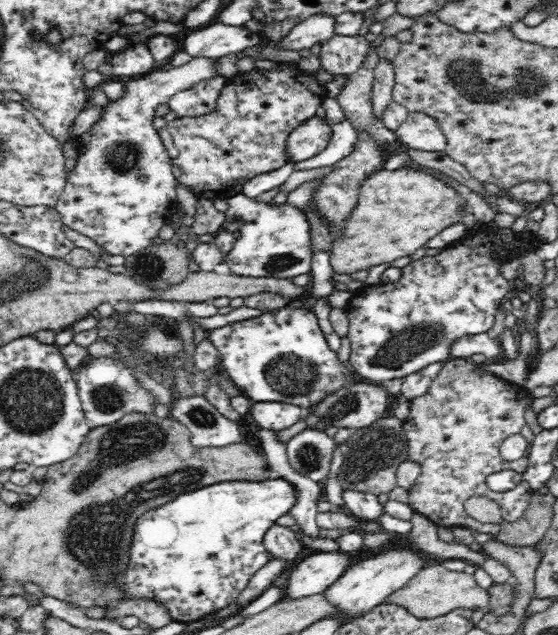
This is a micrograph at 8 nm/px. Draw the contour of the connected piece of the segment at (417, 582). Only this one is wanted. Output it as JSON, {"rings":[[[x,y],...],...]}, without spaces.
{"rings":[[[433,562],[424,567],[412,579],[409,579],[404,587],[394,591],[393,595],[386,599],[386,602],[402,604],[418,619],[434,619],[450,614],[456,609],[468,609],[472,612],[476,609],[482,609],[484,613],[492,613],[490,592],[488,592],[488,588],[485,589],[478,585],[474,574],[450,571],[440,562]]]}

